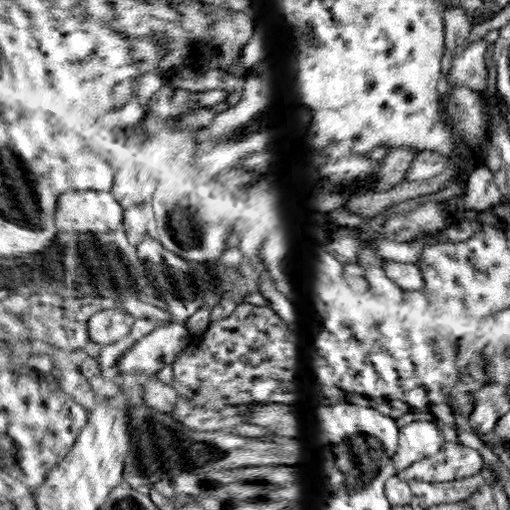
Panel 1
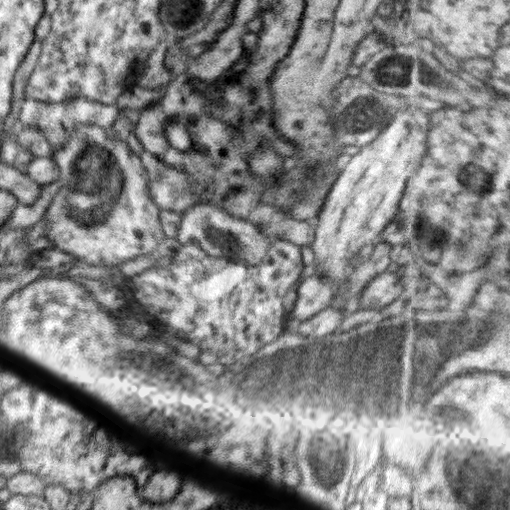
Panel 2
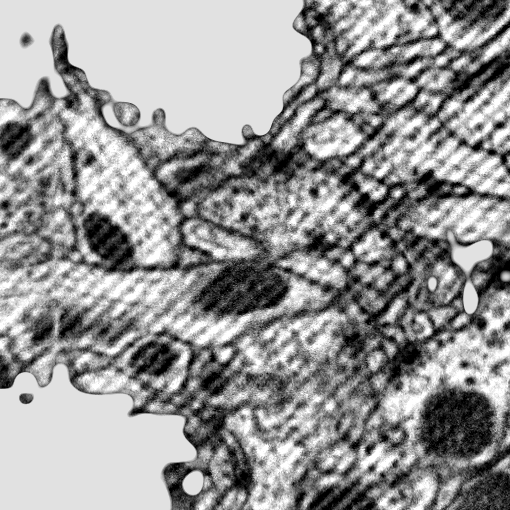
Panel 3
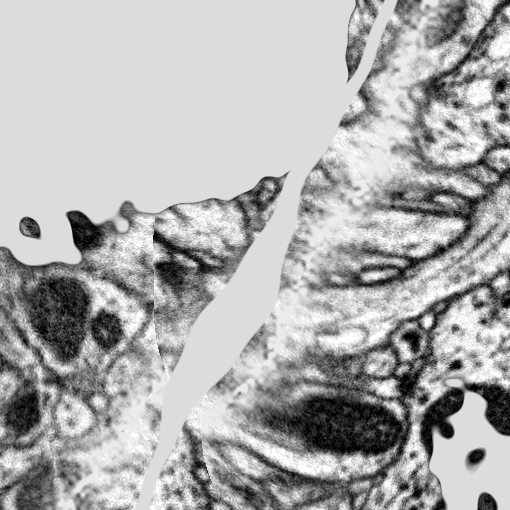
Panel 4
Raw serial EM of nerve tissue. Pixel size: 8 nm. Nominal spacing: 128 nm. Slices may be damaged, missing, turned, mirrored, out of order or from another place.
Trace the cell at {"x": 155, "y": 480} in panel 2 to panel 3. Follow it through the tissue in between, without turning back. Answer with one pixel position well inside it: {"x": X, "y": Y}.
{"x": 338, "y": 457}

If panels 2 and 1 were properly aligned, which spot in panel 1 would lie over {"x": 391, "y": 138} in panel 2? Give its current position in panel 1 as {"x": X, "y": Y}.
{"x": 82, "y": 494}

